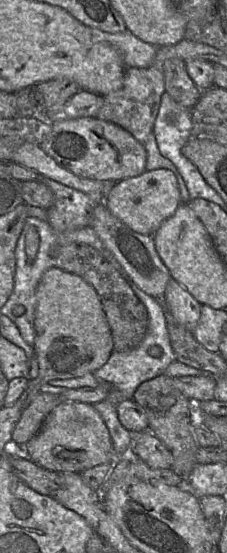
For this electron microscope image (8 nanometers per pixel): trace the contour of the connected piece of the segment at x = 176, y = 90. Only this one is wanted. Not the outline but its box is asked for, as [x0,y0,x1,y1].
[164,58,202,109]

